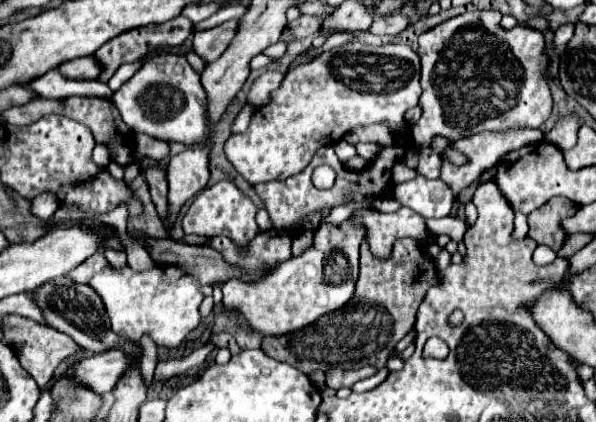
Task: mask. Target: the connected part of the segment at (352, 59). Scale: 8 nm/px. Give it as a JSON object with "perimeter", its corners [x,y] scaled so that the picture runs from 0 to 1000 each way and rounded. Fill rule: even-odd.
{"perimeter":[[[582,102],[555,121],[542,121],[525,145],[502,149],[495,164],[478,173],[468,211],[455,220],[451,244],[428,258],[418,306],[411,315],[401,315],[381,329],[378,367],[394,396],[394,405],[424,438],[498,415],[518,391],[525,363],[535,348],[562,344],[592,301],[649,291],[656,296],[656,306],[676,306],[680,301],[676,268],[686,254],[696,254],[706,230],[703,168],[706,168],[703,130],[683,107],[649,102],[649,107],[622,111],[609,102]]]}

